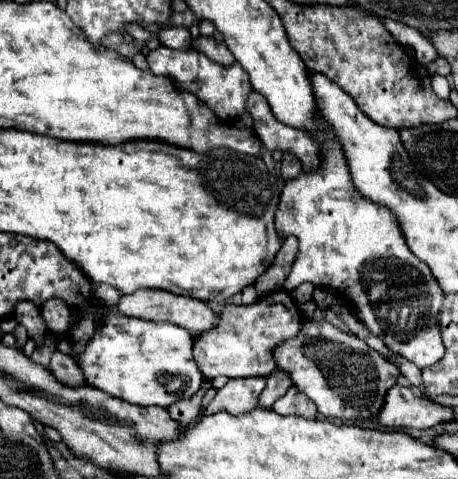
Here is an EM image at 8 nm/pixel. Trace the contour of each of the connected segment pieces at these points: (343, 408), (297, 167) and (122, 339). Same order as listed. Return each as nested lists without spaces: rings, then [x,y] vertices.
[[[325,320],[305,322],[303,332],[299,332],[295,340],[279,346],[275,360],[279,360],[279,368],[287,368],[293,384],[317,404],[319,414],[341,420],[377,418],[385,404],[387,390],[401,374],[395,364],[387,362],[363,340],[341,332]]]
[[[283,152],[283,160],[281,160],[283,178],[295,178],[295,174],[299,172],[301,172],[301,160],[295,160],[293,152]]]
[[[111,306],[107,308],[103,320],[99,322],[95,336],[91,338],[91,344],[87,344],[87,352],[79,356],[77,364],[83,370],[83,374],[87,374],[87,382],[93,388],[99,388],[131,404],[167,408],[177,400],[191,398],[203,386],[205,376],[199,370],[197,362],[193,360],[193,342],[195,342],[195,334],[191,334],[185,328],[179,328],[171,322],[155,324],[139,318],[129,318],[129,316],[123,316],[115,306]]]

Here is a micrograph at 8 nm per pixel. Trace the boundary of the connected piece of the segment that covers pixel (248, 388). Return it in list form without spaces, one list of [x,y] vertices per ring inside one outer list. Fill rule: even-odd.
[[[237,378],[233,382],[227,382],[211,400],[211,404],[205,408],[203,416],[217,414],[221,410],[239,416],[245,412],[251,412],[259,406],[259,394],[265,388],[265,380],[259,378]]]

